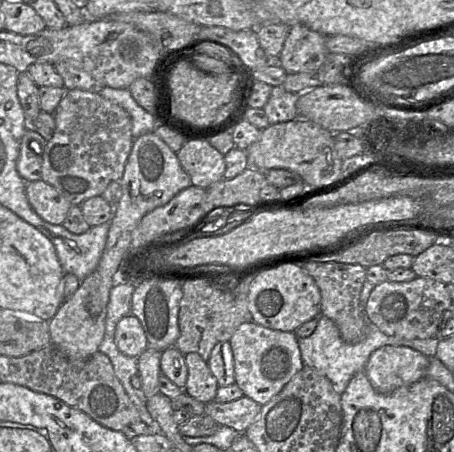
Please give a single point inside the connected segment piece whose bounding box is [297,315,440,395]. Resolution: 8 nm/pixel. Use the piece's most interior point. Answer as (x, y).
(324, 350)

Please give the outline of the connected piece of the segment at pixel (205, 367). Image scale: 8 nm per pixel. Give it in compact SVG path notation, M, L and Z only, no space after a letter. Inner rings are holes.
M195 352L185 354L185 361L188 376L184 392L205 404L214 400L219 385L208 363Z

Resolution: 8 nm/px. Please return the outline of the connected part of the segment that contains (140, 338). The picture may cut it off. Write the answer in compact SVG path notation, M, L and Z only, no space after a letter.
M131 313L117 323L115 343L123 354L135 358L138 358L149 346L139 319Z

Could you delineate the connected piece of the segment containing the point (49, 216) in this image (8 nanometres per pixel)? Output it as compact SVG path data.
M38 180L26 184L26 195L35 212L45 221L62 224L72 204L52 185Z

